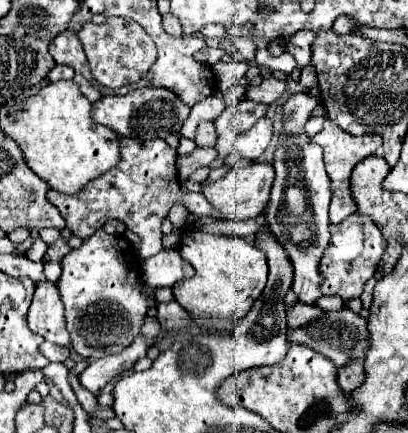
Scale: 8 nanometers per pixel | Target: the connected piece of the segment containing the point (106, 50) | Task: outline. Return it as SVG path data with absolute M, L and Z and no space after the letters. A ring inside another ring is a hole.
M110 16L102 25L88 22L78 32L80 42L94 78L108 88L120 88L138 82L156 60L156 46L134 20Z

